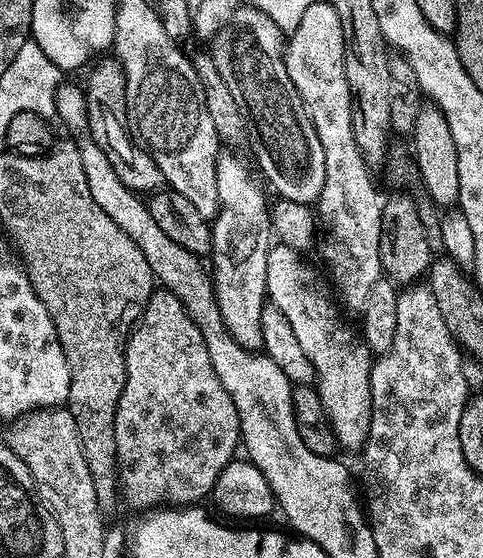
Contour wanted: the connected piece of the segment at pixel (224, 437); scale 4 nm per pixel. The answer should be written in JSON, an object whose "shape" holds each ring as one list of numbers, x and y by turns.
{"shape":[[156,289,149,297,143,316,127,341,125,389,117,401,115,453,121,464,121,491,135,507,153,509,158,505,195,505,212,494,221,469,236,458,241,447,239,414,233,397,225,393,221,377,213,373,205,337,197,329,183,302,166,289]]}

